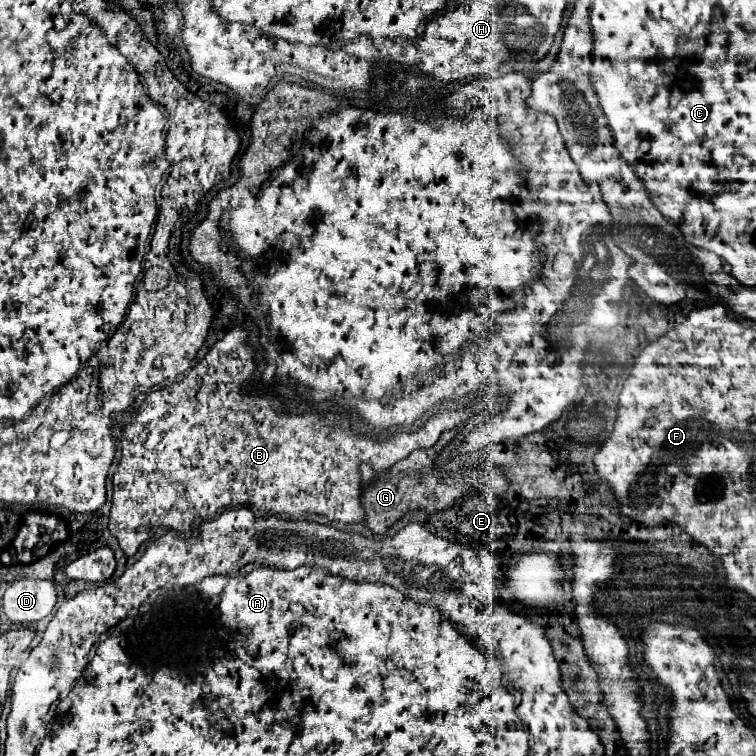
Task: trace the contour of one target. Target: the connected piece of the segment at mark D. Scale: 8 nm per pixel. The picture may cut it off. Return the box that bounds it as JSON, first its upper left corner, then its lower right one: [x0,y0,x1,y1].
[2,580,56,622]

